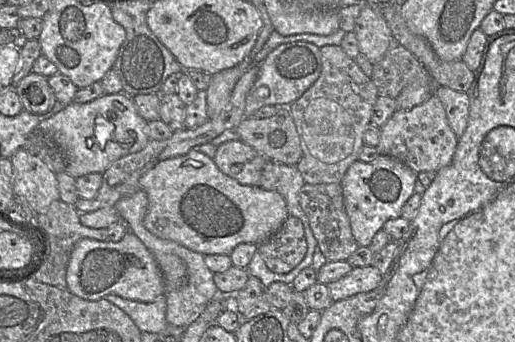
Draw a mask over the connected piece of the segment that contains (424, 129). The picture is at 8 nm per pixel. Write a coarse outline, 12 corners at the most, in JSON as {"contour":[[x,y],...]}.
{"contour":[[434,94],[380,126],[379,154],[416,173],[452,161],[458,139]]}

